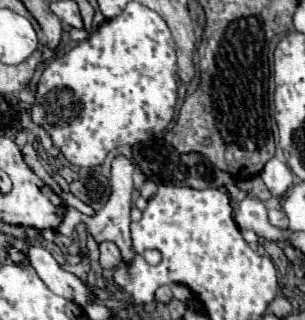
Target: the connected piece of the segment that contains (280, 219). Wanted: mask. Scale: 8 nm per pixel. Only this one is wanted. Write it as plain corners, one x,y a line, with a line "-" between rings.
269,209
269,223
275,225
275,227
279,227
279,229
287,229
289,219
287,219
287,215
285,215
283,211
279,211
279,209

